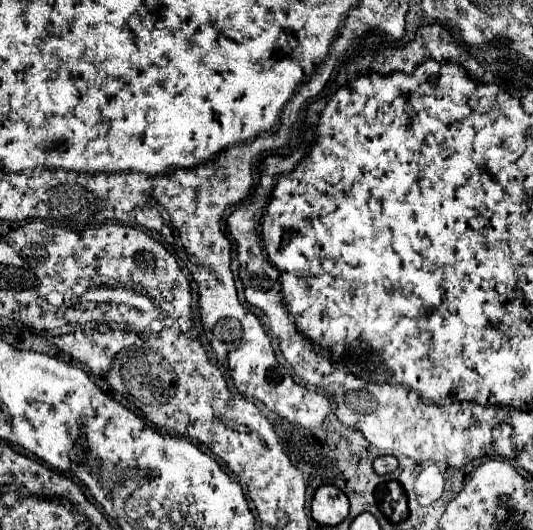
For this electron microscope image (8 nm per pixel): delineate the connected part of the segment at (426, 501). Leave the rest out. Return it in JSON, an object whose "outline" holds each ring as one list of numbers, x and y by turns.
{"outline":[[429,465,425,467,417,481,415,481,415,493,421,505,431,505,433,501,437,501,443,493,443,473,437,465]]}

